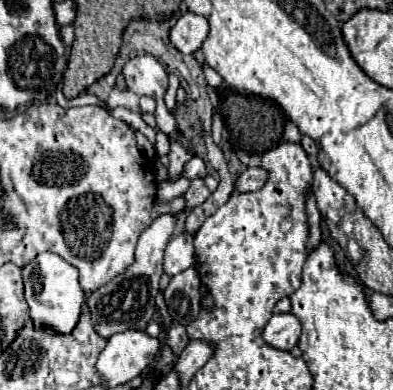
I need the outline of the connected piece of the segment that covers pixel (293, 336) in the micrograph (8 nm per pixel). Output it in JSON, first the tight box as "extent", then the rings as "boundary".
{"extent":[263,313,301,351],"boundary":[[[291,313],[273,315],[263,329],[263,339],[281,351],[291,351],[301,335],[301,323]]]}

